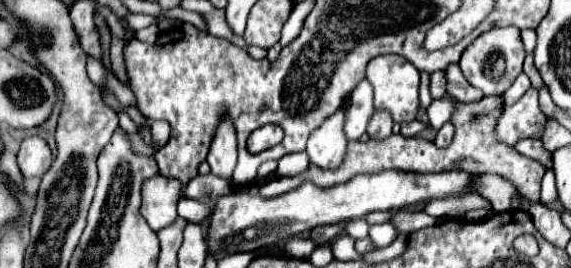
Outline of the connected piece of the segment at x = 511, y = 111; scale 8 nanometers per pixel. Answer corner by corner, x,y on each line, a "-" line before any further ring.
529,89
515,105
503,109
501,119
497,121
497,137
507,145
515,145
525,137
539,139
545,123
547,117
539,109
537,89

